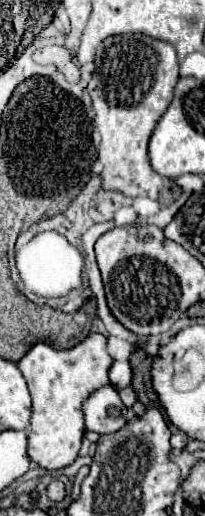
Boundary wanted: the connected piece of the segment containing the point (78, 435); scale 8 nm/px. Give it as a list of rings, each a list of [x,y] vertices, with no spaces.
[[[91,332],[69,350],[55,350],[49,344],[39,342],[21,358],[17,366],[23,372],[33,398],[31,426],[27,428],[29,458],[39,462],[41,468],[59,470],[73,464],[85,434],[81,406],[93,390],[109,384],[107,372],[111,364],[113,358],[107,352],[107,338],[99,332]]]

